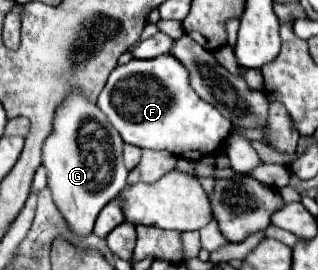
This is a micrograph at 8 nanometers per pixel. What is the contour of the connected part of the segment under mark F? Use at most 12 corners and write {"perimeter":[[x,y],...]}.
{"perimeter":[[173,55],[117,65],[97,105],[125,143],[215,155],[233,127]]}

